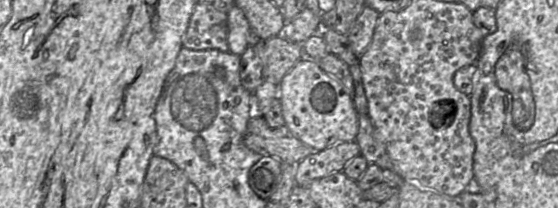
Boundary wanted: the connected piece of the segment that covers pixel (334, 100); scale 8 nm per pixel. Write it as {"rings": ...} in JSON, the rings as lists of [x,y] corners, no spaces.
{"rings":[[[303,56],[283,77],[279,99],[285,126],[313,150],[356,141],[359,115],[353,98],[337,79],[321,69],[317,61]]]}

